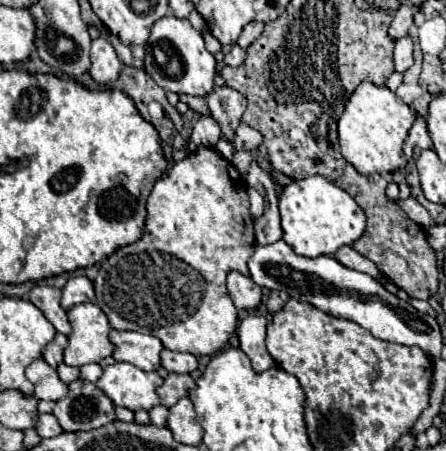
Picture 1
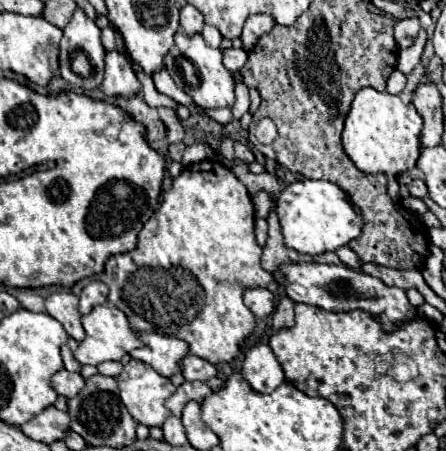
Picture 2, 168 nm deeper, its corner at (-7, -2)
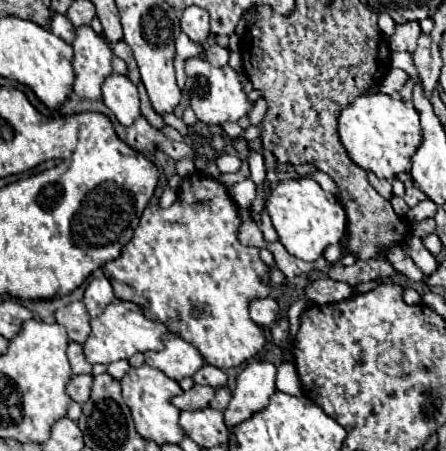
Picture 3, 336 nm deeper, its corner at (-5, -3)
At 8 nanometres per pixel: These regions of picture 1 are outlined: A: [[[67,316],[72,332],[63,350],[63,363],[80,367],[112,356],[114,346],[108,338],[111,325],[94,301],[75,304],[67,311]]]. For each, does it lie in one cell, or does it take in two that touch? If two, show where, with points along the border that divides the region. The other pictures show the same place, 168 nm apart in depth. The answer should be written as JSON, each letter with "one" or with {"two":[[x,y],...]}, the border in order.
{"A":"one"}

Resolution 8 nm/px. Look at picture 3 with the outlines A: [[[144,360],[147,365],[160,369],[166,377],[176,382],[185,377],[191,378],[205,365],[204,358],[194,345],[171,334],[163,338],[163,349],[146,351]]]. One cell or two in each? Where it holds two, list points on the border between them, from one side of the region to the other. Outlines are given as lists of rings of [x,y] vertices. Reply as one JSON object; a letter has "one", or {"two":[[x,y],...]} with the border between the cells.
{"A":"one"}

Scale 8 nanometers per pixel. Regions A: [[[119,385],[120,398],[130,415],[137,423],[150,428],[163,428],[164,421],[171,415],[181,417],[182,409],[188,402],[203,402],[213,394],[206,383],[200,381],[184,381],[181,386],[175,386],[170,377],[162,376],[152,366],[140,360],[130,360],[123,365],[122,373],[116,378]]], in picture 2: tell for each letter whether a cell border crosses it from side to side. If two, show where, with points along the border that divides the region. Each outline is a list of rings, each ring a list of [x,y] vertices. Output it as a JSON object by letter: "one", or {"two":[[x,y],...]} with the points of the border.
{"A":{"two":[[177,387],[164,402],[171,414]]}}

